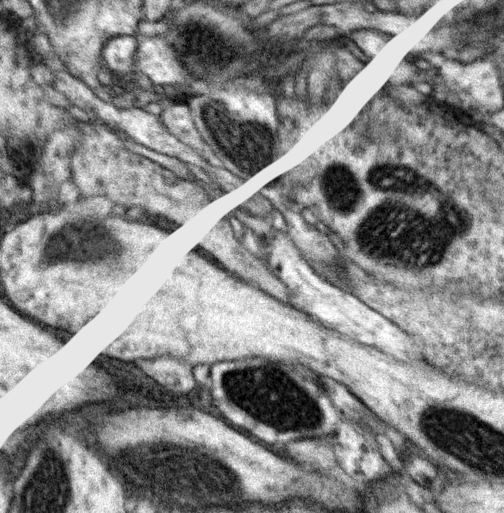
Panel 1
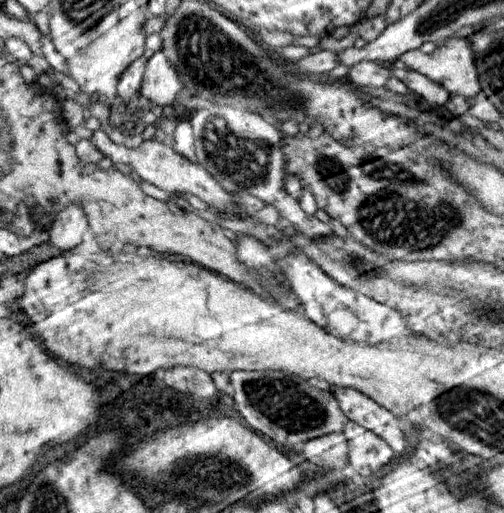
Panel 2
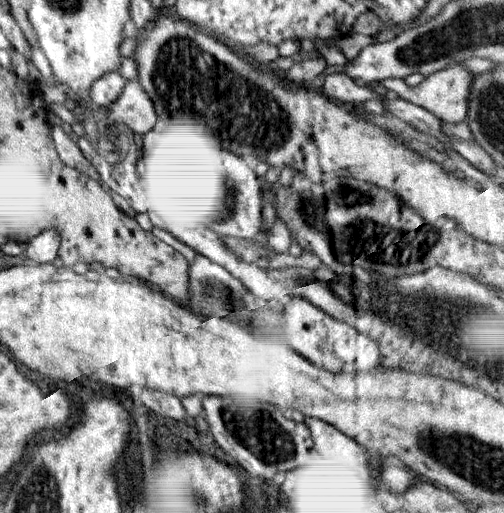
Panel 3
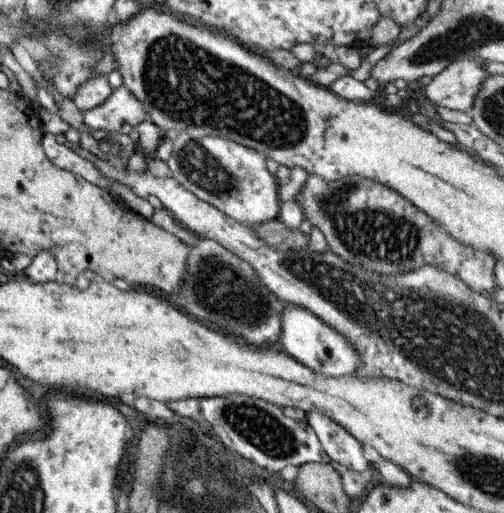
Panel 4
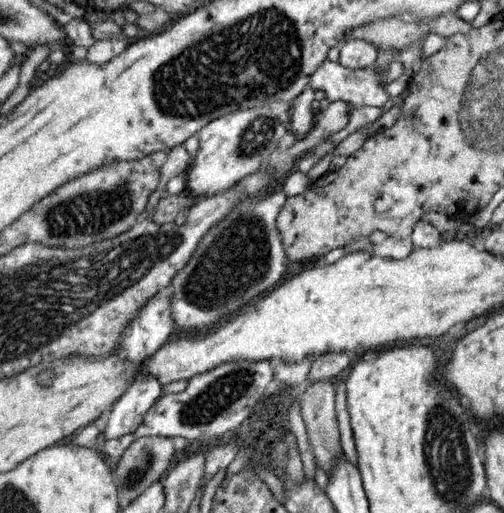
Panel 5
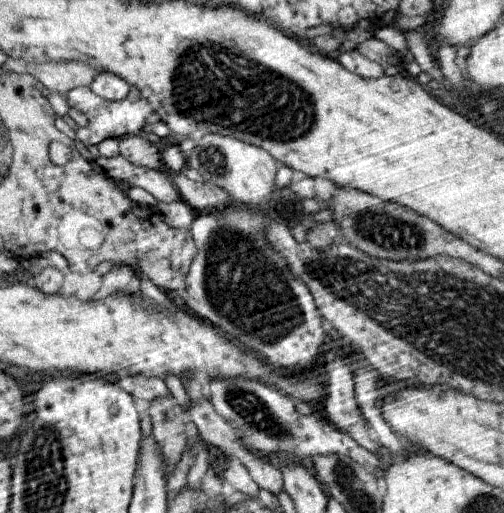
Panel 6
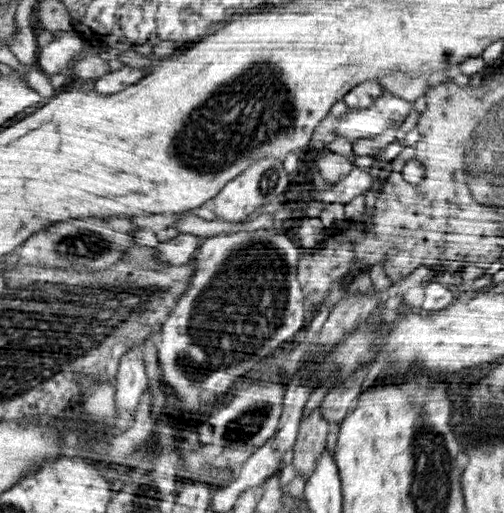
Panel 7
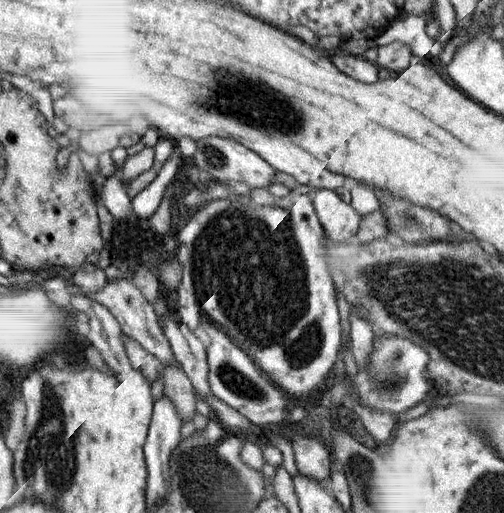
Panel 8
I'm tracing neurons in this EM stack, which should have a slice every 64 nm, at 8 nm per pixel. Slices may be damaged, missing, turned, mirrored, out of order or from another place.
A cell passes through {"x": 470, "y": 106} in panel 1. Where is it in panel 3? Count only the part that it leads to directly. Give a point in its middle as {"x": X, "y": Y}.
{"x": 445, "y": 94}

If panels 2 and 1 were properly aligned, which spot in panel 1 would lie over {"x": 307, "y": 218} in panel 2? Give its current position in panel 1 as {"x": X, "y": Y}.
{"x": 308, "y": 229}

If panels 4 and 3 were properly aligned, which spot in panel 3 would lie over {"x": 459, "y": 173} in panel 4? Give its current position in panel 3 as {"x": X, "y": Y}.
{"x": 461, "y": 190}

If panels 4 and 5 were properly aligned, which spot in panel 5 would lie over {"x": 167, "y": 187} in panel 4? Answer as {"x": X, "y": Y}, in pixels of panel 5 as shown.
{"x": 292, "y": 154}

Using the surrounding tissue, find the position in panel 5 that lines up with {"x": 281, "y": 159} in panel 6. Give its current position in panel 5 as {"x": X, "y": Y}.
{"x": 189, "y": 135}

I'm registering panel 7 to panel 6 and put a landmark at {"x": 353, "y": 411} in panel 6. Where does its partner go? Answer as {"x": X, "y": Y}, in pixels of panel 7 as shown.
{"x": 140, "y": 430}

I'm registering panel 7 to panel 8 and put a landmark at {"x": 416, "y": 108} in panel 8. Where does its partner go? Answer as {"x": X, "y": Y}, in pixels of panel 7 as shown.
{"x": 65, "y": 132}

